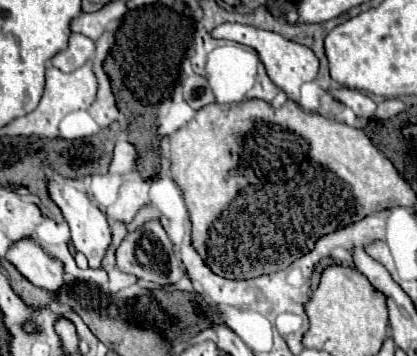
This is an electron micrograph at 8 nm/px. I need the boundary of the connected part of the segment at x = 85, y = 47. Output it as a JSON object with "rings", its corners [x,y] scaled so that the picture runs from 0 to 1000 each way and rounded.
{"rings":[[[175,96],[165,107],[161,140],[127,157],[122,180],[151,202],[170,202],[175,191],[189,191],[228,152],[228,118],[199,96]]]}

